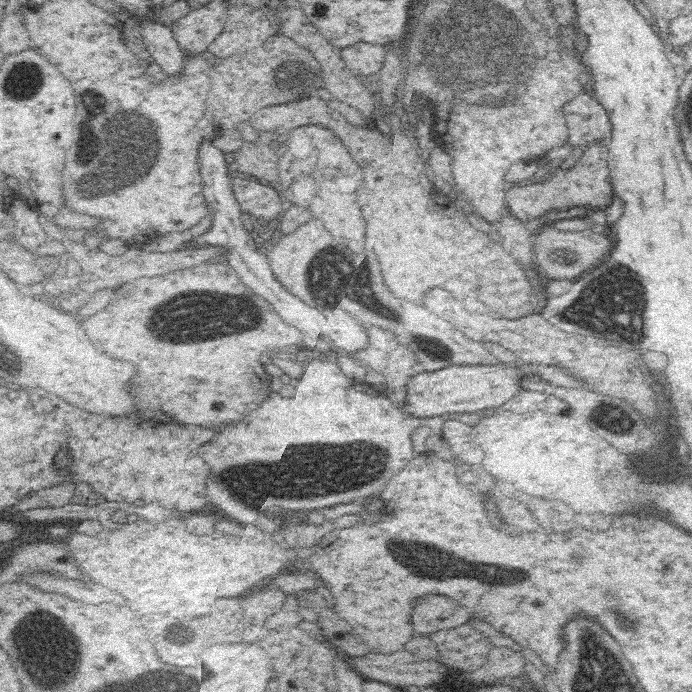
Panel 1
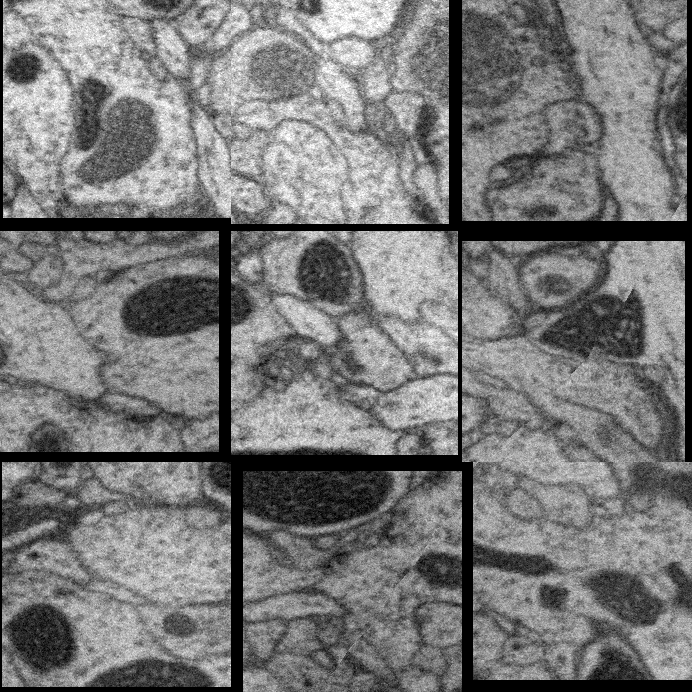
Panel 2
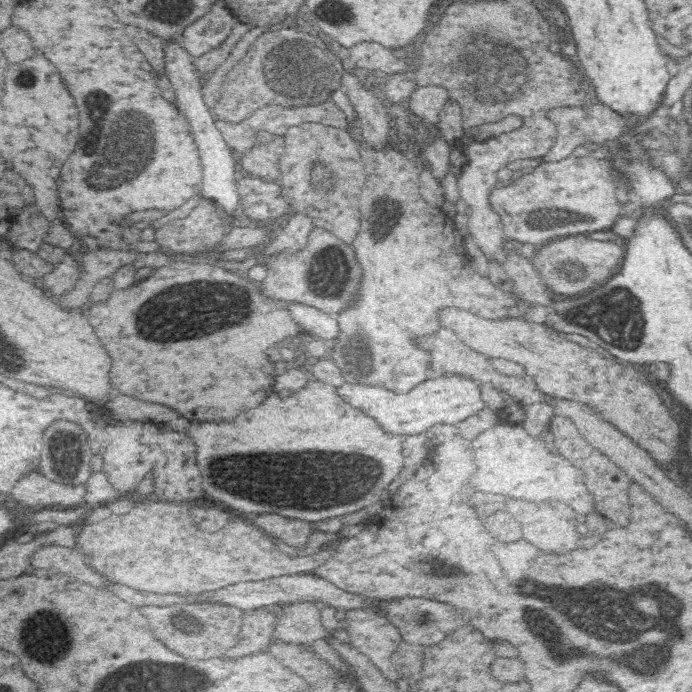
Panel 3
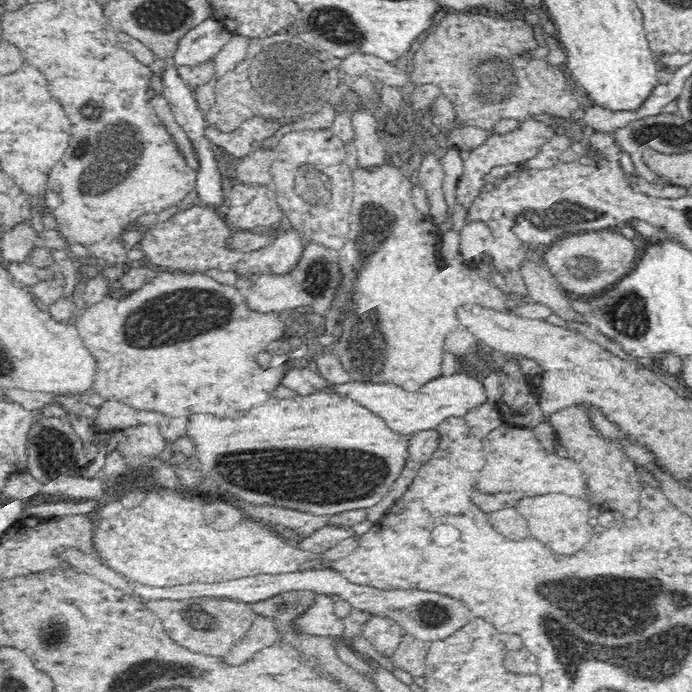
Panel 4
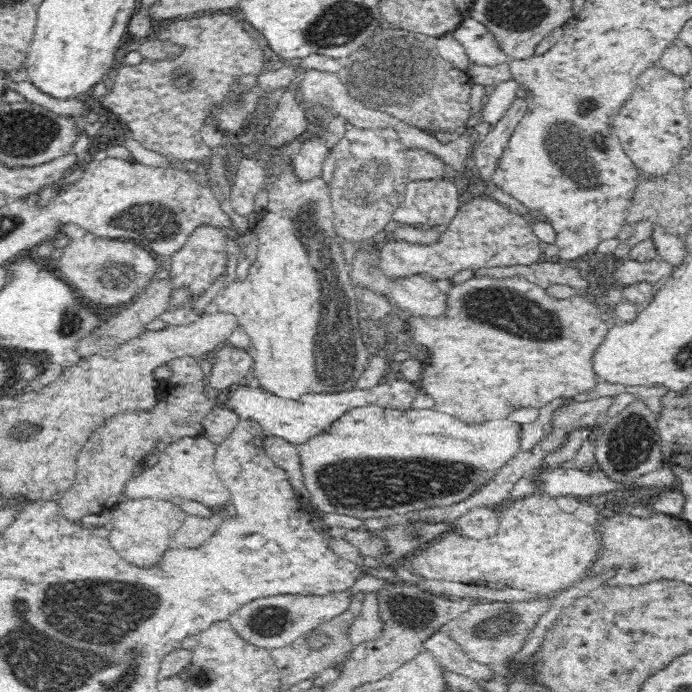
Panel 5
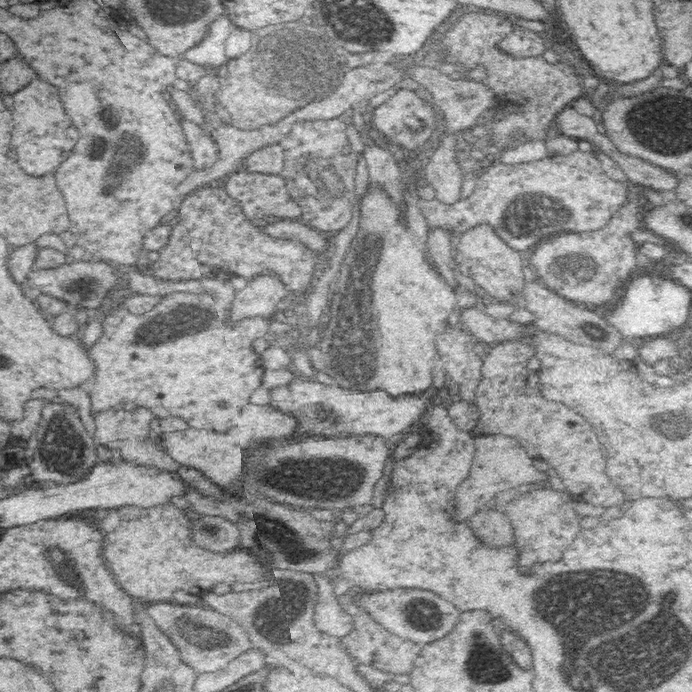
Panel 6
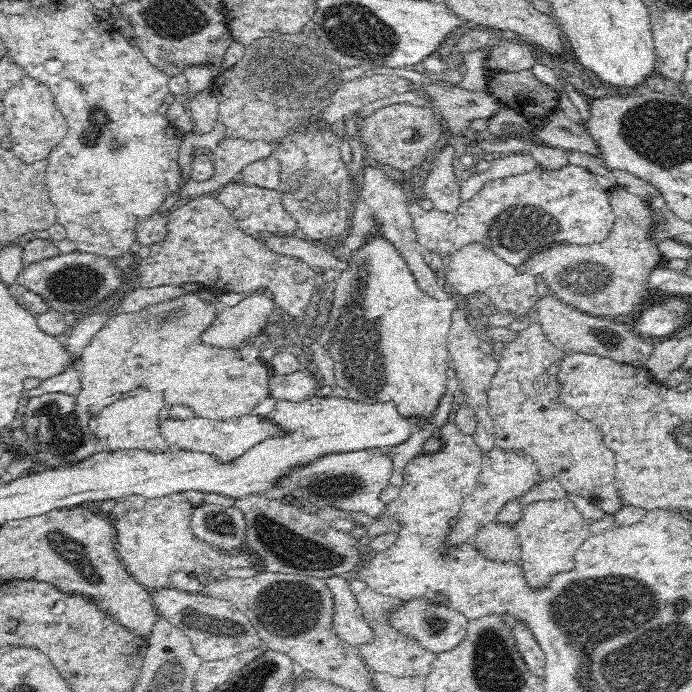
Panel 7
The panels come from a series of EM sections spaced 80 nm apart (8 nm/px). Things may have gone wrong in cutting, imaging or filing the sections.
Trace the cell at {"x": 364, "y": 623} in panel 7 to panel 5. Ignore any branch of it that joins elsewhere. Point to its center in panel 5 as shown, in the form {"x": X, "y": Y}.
{"x": 367, "y": 627}

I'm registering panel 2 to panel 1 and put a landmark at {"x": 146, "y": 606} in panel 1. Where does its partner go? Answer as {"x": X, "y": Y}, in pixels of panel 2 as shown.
{"x": 145, "y": 598}

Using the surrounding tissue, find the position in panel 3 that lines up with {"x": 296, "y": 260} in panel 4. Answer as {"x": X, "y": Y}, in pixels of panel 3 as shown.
{"x": 305, "y": 255}

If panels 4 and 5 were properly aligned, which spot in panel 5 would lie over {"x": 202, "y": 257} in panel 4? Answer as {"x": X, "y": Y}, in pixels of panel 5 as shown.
{"x": 480, "y": 252}

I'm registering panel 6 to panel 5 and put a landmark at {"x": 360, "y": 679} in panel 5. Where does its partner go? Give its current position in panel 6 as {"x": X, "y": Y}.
{"x": 328, "y": 671}

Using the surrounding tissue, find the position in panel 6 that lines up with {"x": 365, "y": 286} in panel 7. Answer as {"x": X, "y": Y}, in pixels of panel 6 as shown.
{"x": 370, "y": 276}

